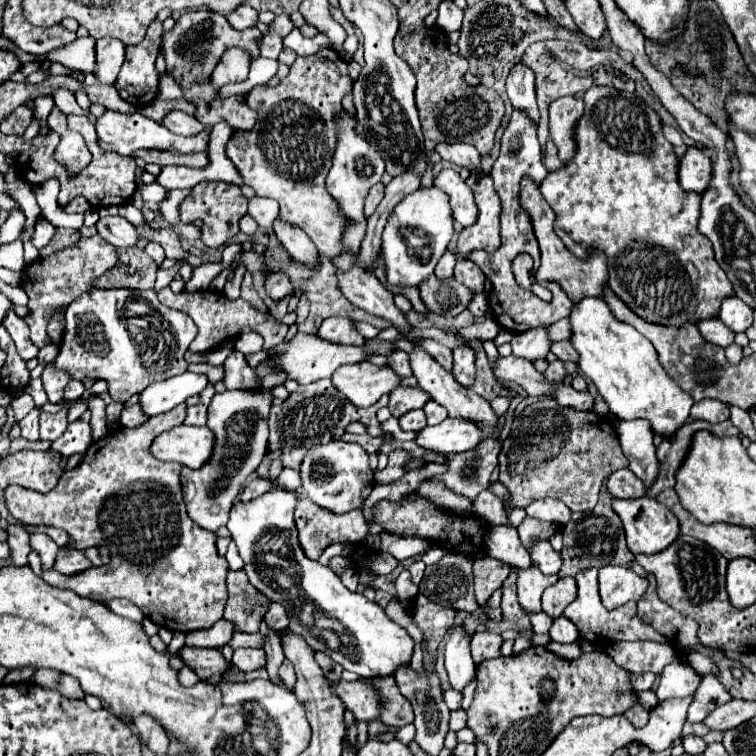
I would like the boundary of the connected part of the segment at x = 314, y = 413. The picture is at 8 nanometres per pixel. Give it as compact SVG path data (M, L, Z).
M317 380L311 386L301 386L297 392L293 392L285 402L275 404L269 414L269 450L281 452L281 462L285 468L291 468L299 472L301 458L313 450L313 446L339 440L343 430L351 422L361 422L369 428L371 436L387 436L389 432L383 432L381 422L377 420L377 410L381 406L387 406L389 398L383 396L375 406L369 408L357 408L353 406L333 384L331 380Z

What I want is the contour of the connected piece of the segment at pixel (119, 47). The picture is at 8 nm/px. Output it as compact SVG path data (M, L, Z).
M99 38L97 40L97 78L101 84L115 84L115 78L125 60L125 44L117 38Z

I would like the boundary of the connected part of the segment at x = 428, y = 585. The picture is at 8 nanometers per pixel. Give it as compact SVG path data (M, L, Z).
M447 552L437 564L427 566L419 592L441 606L475 612L479 604L473 594L471 564L471 558Z

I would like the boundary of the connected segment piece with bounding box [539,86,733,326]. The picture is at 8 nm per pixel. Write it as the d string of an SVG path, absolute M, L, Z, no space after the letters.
M593 86L585 92L585 114L579 118L577 128L575 128L575 156L559 170L549 172L545 182L541 182L539 190L541 196L549 202L549 206L555 212L555 234L565 242L565 246L579 258L585 258L585 252L589 246L597 246L599 250L605 252L607 256L607 268L609 268L609 286L611 290L643 320L647 322L655 322L655 324L665 324L665 326L683 326L685 322L697 322L703 318L711 318L711 314L719 312L721 300L727 296L733 296L733 286L727 280L725 272L721 270L721 266L715 260L713 254L713 246L709 242L709 238L705 238L699 230L697 230L697 220L699 220L699 202L701 196L699 194L689 194L687 190L683 190L677 184L677 166L679 160L673 154L673 146L665 140L665 136L661 134L661 120L657 116L655 110L651 110L641 98L637 98L635 94L629 92L617 92L611 86Z

